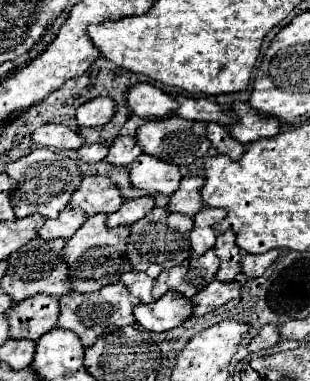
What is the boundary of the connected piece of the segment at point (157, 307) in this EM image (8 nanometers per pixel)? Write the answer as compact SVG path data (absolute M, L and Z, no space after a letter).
M168 291L164 297L150 305L138 305L134 317L140 327L156 333L170 331L180 327L186 319L192 317L192 301L178 291Z

